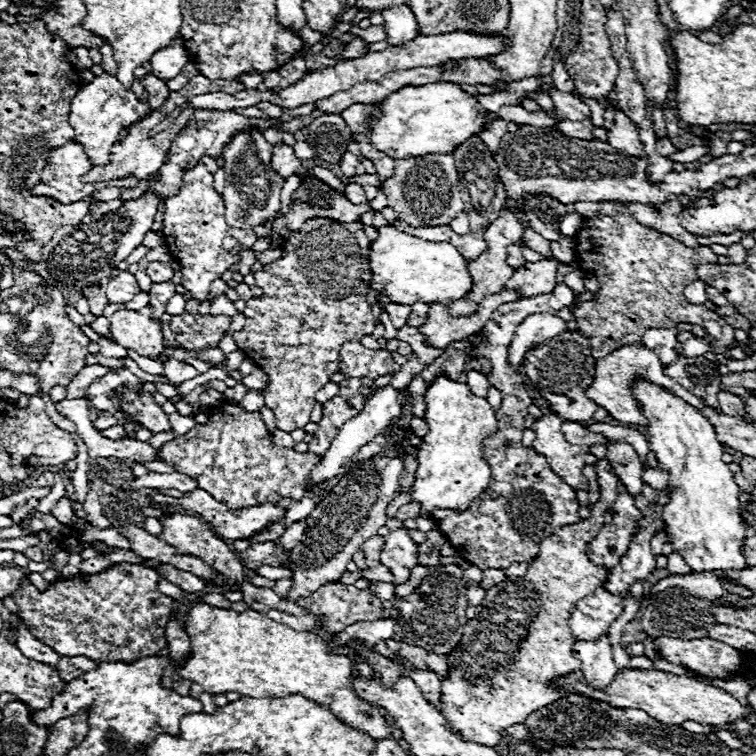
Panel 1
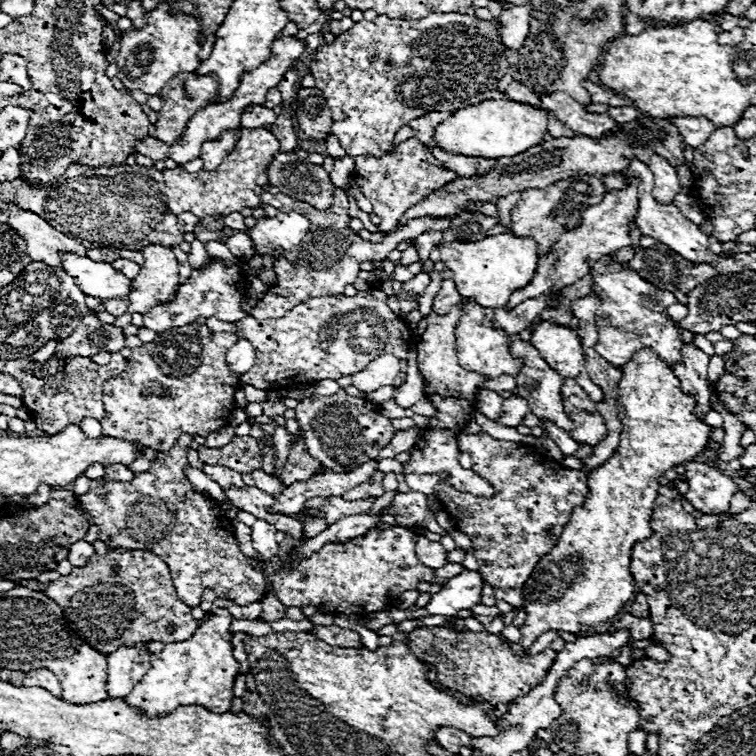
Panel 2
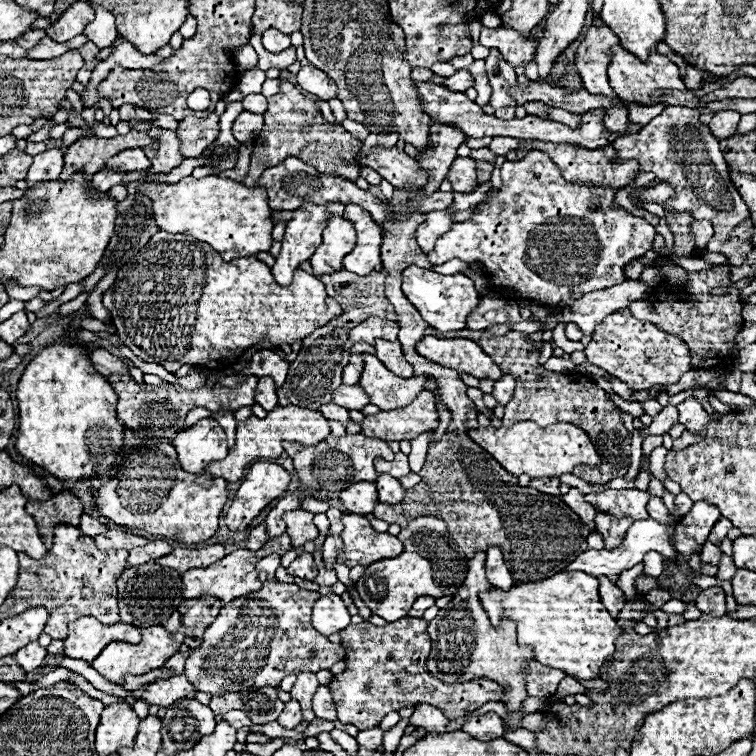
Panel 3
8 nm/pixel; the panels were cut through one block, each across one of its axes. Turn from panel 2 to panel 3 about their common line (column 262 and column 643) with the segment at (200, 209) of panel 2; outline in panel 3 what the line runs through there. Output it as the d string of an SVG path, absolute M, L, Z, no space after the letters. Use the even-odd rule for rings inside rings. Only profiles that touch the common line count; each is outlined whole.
M668 106L662 116L656 116L640 132L620 136L614 142L618 158L636 158L640 162L640 172L654 172L660 182L672 184L676 198L668 200L666 210L688 210L695 220L708 218L712 222L714 235L706 246L712 252L720 252L728 258L730 266L740 267L752 244L740 238L732 238L730 232L750 218L750 212L734 186L730 184L728 164L722 158L718 140L710 134L706 124L698 122L700 112L684 106Z

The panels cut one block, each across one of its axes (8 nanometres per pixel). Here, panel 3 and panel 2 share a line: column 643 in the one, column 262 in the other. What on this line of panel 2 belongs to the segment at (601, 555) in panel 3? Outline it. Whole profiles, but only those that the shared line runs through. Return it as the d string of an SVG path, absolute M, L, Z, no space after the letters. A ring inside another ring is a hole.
M256 520L252 526L252 546L262 556L262 560L270 562L276 558L280 544L276 542L276 528L272 524L266 524L264 520Z

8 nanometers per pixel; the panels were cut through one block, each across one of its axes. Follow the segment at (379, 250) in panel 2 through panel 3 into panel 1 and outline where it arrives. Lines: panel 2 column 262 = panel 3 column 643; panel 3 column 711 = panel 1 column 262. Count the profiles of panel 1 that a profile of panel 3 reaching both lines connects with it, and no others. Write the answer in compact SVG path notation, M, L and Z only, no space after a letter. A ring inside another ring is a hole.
M306 220L298 232L280 244L282 258L266 264L264 270L254 272L256 286L262 288L262 296L254 298L254 306L246 306L244 314L252 320L240 332L234 332L238 348L254 360L268 374L268 386L262 390L264 404L276 416L276 428L292 432L304 428L310 422L310 412L316 404L314 394L328 382L330 374L338 372L338 352L346 342L360 342L374 330L374 316L368 304L370 292L370 240L364 234L360 222L342 224L338 220Z

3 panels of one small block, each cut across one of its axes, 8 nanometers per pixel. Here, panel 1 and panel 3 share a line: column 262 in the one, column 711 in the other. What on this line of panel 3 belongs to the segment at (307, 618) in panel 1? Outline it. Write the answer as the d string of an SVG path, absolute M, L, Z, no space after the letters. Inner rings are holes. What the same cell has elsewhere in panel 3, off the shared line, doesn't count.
M720 586L704 590L696 598L696 606L702 614L712 614L712 616L722 616L726 614L726 602L724 602L724 590Z

